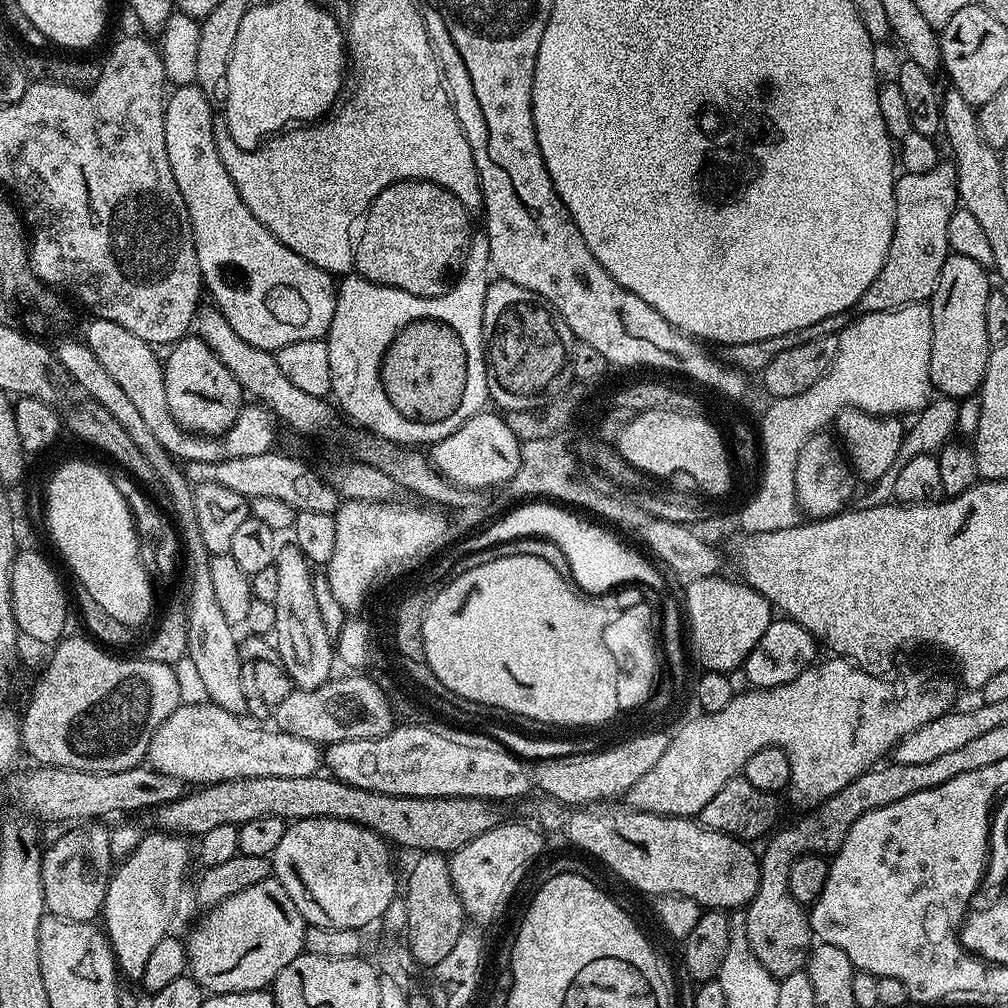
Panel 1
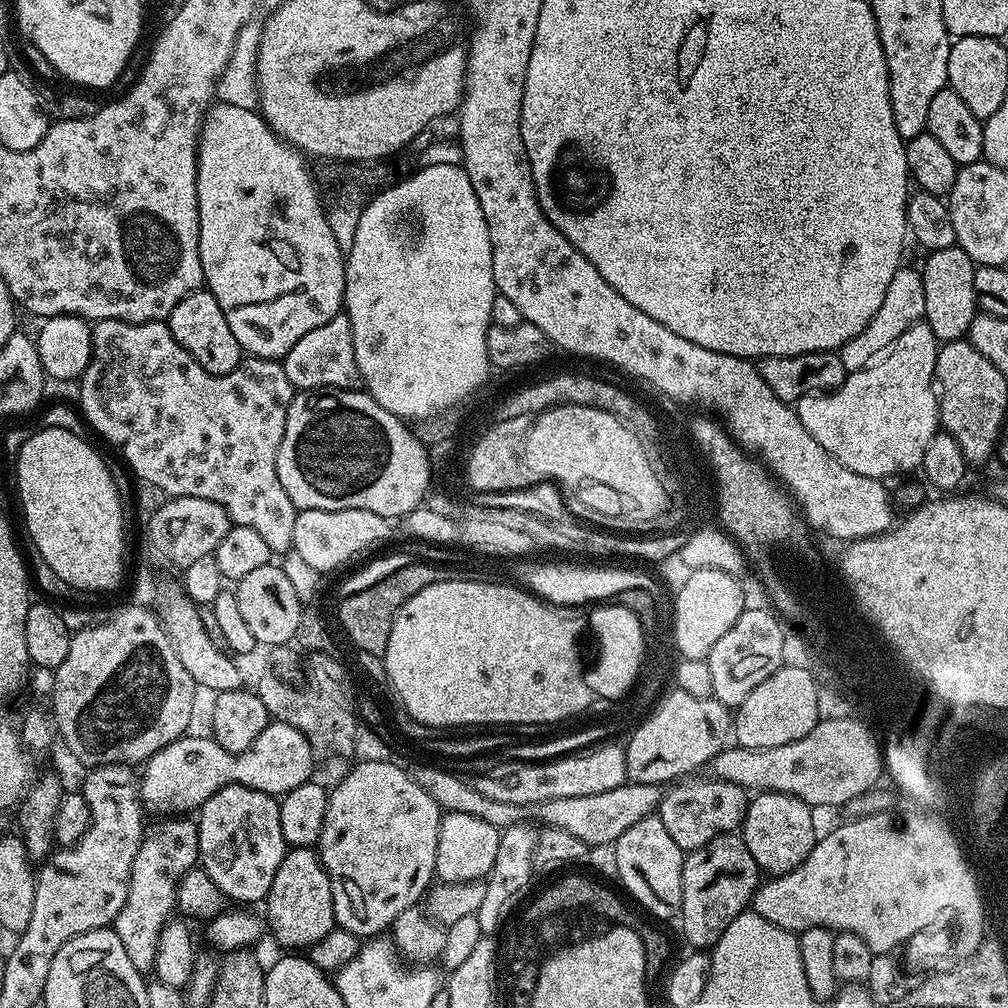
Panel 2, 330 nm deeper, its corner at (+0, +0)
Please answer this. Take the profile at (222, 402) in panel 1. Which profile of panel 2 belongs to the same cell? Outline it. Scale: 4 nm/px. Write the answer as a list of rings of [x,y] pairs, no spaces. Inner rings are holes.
[[[201,290],[182,298],[182,302],[178,302],[178,306],[174,306],[174,310],[168,315],[166,323],[174,339],[210,375],[225,376],[241,364],[242,349],[238,338],[234,338],[230,322],[226,322],[226,314],[222,314],[222,306],[218,306],[218,298],[214,298],[212,292]]]

